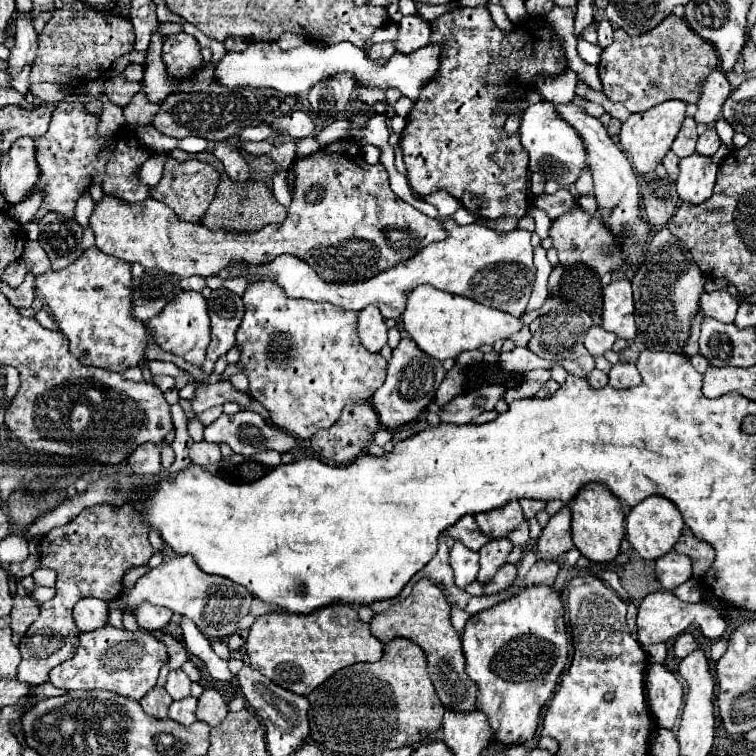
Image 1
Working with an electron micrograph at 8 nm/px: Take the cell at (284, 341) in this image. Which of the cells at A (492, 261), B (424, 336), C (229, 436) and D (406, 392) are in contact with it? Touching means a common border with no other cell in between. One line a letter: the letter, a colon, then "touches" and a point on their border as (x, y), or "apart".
A: touches (313, 300)
B: apart
C: touches (284, 429)
D: touches (384, 380)

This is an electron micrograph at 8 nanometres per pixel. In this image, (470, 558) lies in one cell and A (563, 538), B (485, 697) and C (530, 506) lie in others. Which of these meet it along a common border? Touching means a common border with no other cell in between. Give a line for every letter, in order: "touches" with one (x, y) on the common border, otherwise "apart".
A: apart
B: apart
C: apart

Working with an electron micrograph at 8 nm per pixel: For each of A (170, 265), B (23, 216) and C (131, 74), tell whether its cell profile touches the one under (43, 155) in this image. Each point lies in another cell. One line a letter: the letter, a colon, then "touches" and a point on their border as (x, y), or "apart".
A: touches (125, 201)
B: touches (38, 204)
C: apart

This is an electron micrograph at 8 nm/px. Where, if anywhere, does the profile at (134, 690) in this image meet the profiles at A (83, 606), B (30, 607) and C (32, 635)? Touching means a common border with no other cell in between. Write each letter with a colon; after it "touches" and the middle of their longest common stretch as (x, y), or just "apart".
A: touches (93, 629)
B: apart
C: touches (66, 660)

